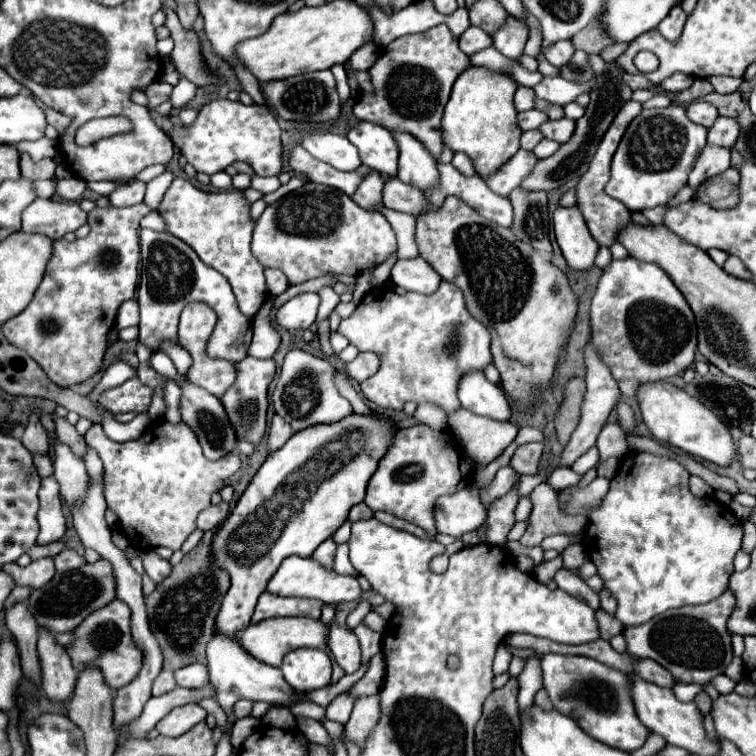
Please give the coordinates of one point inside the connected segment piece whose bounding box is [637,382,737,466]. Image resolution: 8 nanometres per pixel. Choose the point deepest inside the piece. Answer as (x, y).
(674, 417)

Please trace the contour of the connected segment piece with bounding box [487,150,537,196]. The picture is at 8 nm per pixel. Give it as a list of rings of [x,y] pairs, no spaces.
[[[519,150],[503,168],[499,168],[495,176],[487,178],[487,186],[499,196],[509,196],[511,190],[517,188],[517,184],[523,180],[523,176],[527,176],[527,172],[531,172],[535,164],[537,158],[533,152]]]

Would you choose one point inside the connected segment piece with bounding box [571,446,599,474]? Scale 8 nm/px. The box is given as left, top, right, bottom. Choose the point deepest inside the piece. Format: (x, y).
(591, 457)

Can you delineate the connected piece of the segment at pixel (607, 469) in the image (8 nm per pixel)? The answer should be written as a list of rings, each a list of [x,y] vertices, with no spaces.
[[[609,458],[609,460],[605,460],[605,462],[599,462],[599,466],[597,466],[597,474],[599,474],[599,476],[605,476],[605,478],[611,480],[611,478],[615,476],[617,468],[619,468],[619,460]]]

